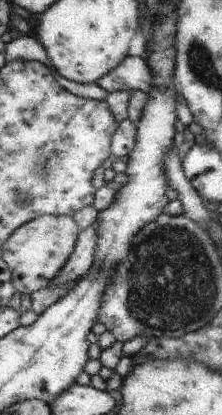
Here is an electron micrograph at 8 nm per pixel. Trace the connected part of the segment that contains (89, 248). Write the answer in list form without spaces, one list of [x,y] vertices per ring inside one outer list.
[[[96,221],[80,233],[80,239],[77,242],[73,255],[69,258],[65,267],[61,269],[61,273],[56,279],[51,281],[48,287],[57,289],[57,287],[69,287],[73,281],[80,280],[85,276],[93,263],[95,263],[95,253],[97,253],[97,245],[99,245],[99,231],[97,231],[99,223]]]

